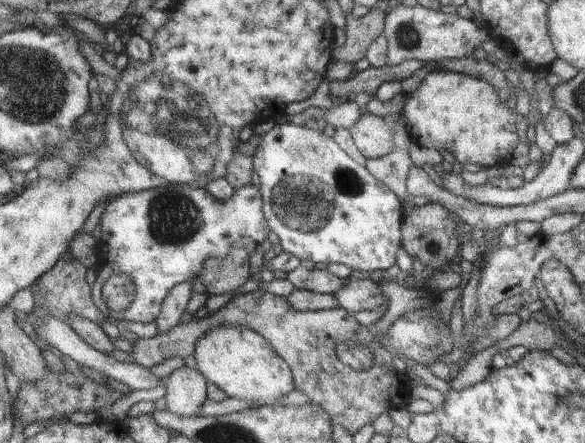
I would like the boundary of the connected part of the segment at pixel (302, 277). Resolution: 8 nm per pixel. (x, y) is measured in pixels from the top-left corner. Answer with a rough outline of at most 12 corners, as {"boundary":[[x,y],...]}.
{"boundary":[[299,265],[287,274],[295,289],[333,294],[344,279]]}

